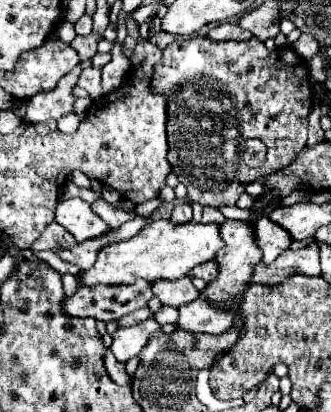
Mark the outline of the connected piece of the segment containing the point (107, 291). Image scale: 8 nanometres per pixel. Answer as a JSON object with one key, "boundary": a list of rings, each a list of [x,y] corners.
{"boundary":[[[77,276],[77,292],[65,296],[63,310],[67,310],[69,316],[91,316],[109,322],[147,306],[151,298],[151,282],[143,278],[129,286],[81,286]]]}

